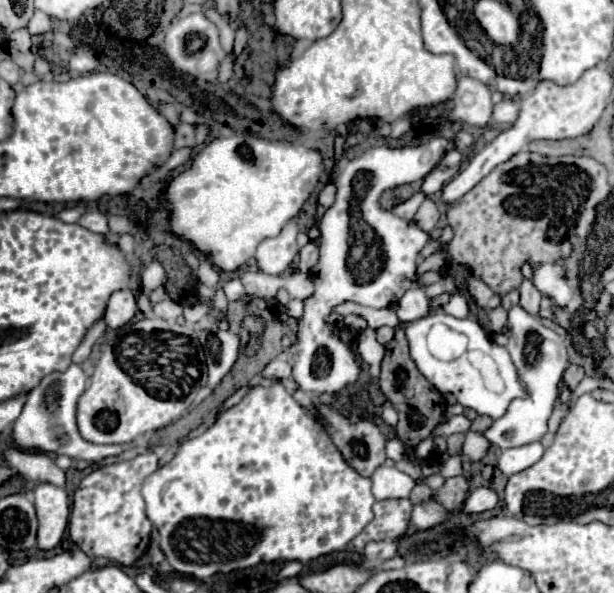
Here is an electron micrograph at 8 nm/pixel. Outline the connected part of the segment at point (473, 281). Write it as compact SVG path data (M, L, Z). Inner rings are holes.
M469 276L467 278L467 288L469 288L469 294L473 296L473 300L477 302L479 308L485 308L485 310L491 310L495 306L499 306L499 294L495 294L483 280L475 278L475 276Z

